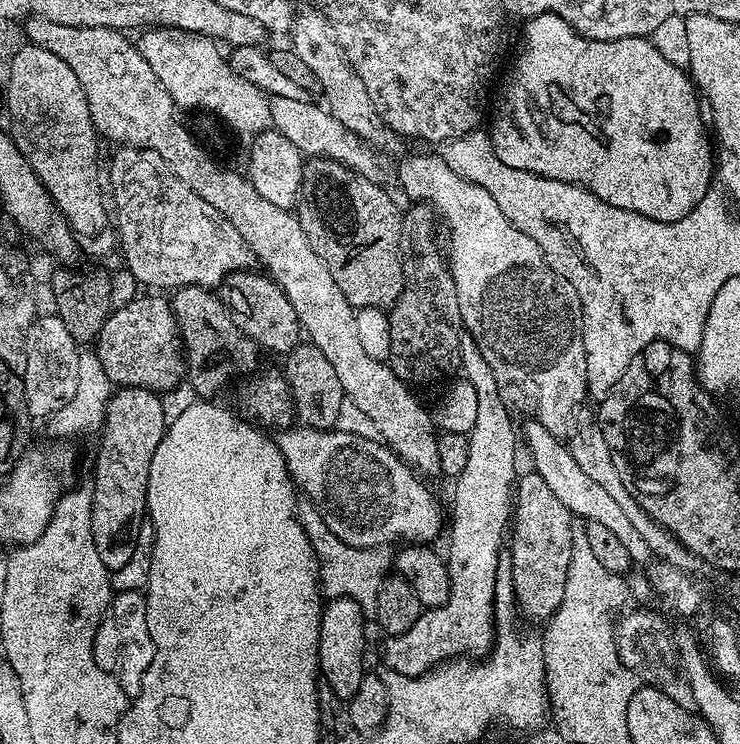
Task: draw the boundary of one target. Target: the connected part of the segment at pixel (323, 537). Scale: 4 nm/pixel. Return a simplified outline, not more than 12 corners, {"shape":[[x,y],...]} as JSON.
{"shape":[[307,498],[296,517],[320,563],[328,598],[375,613],[393,549],[355,548],[326,526]]}

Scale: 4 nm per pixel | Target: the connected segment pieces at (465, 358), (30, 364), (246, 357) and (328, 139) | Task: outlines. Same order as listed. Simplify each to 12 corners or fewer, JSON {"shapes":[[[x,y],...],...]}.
{"shapes":[[[478,342],[478,394],[455,477],[452,589],[385,639],[383,667],[422,676],[493,647],[496,571],[514,516],[518,428]],[[37,315],[28,334],[26,402],[51,418],[81,395],[66,322]],[[213,289],[170,303],[186,341],[186,380],[212,398],[257,371],[261,349]],[[272,96],[271,127],[305,157],[383,181],[379,151],[327,107]]]}

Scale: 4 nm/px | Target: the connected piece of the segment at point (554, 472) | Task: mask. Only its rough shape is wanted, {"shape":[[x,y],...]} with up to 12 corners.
{"shape":[[528,418],[531,467],[581,521],[602,522],[647,566],[650,546],[567,443]]}

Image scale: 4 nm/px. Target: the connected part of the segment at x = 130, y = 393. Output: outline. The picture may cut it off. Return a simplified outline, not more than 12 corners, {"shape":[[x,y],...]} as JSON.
{"shape":[[157,393],[106,400],[90,487],[109,573],[134,558],[150,458],[166,427]]}

